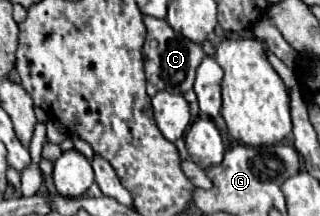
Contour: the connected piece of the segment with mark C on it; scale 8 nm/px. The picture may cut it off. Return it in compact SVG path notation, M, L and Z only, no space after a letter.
M153 16L143 18L147 26L147 40L143 46L143 60L145 60L145 74L147 74L147 94L155 96L161 90L173 92L173 94L185 94L193 88L195 82L195 70L205 58L205 52L199 44L191 42L189 38L183 38L173 32L173 28L167 24L167 20L159 20Z

